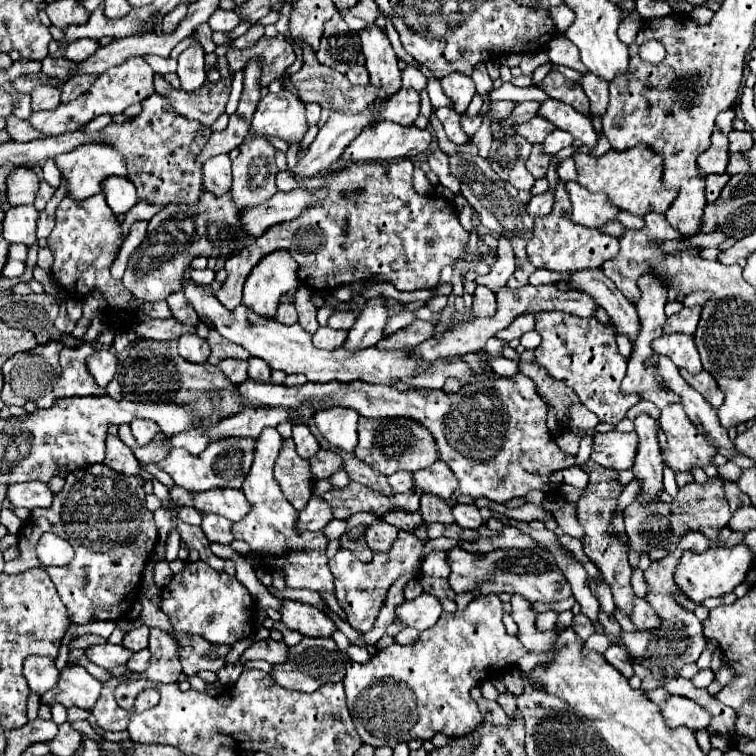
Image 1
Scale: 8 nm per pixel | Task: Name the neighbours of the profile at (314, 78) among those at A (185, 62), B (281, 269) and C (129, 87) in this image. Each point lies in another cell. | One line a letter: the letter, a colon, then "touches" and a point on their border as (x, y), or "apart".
A: apart
B: apart
C: apart

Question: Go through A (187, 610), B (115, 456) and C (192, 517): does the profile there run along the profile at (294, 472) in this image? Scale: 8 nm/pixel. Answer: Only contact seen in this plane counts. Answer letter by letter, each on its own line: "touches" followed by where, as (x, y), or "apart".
A: apart
B: apart
C: apart

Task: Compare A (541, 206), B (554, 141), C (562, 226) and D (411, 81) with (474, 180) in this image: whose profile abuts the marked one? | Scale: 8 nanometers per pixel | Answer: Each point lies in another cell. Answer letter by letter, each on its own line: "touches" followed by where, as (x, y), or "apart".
A: touches (527, 211)
B: apart
C: touches (529, 238)
D: apart

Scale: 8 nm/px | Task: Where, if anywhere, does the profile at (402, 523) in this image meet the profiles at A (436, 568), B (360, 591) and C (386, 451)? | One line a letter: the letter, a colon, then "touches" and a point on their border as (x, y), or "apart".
A: apart
B: touches (405, 531)
C: apart

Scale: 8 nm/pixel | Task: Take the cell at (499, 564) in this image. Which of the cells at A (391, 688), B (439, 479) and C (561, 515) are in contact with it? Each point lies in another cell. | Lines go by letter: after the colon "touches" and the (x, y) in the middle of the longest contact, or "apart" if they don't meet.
A: touches (483, 595)
B: apart
C: apart

